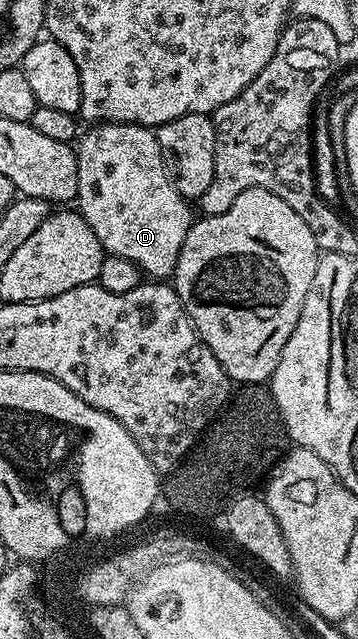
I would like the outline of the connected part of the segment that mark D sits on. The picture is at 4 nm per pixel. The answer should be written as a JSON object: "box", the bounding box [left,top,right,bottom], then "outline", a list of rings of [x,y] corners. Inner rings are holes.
{"box":[75,122,191,277],"outline":[[[108,122],[90,128],[75,148],[79,166],[76,211],[95,230],[95,238],[108,255],[135,262],[146,277],[172,277],[191,223],[191,204],[169,181],[156,131],[141,124]]]}

